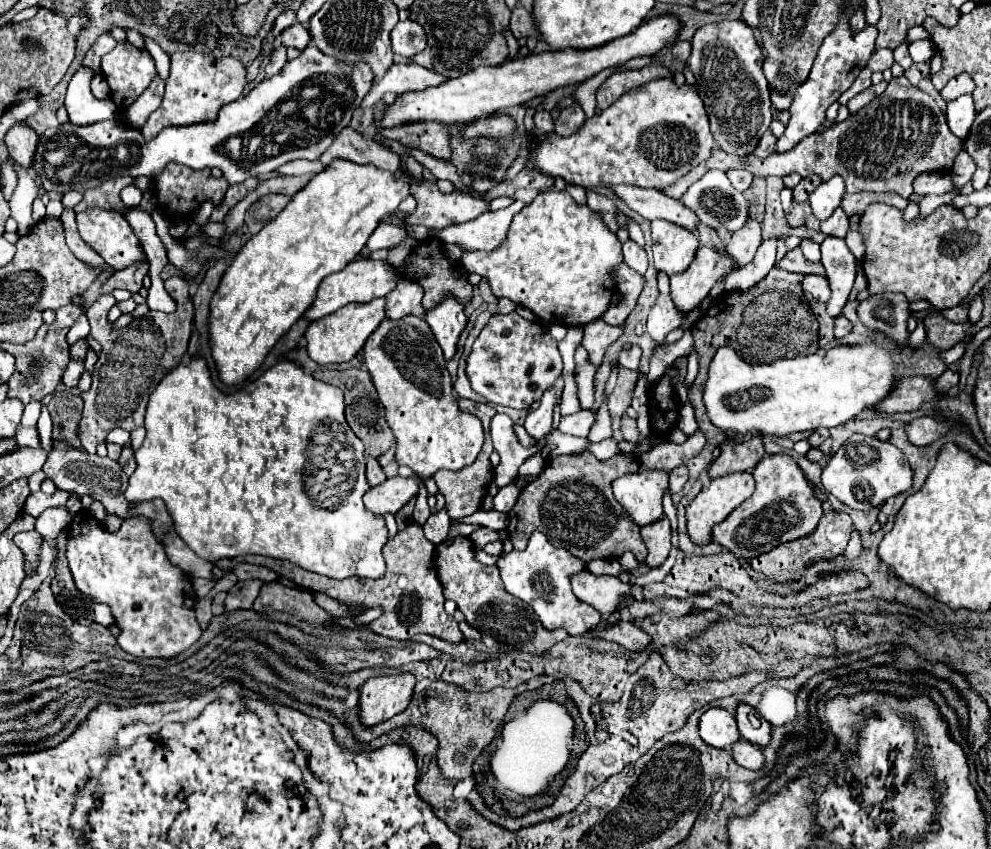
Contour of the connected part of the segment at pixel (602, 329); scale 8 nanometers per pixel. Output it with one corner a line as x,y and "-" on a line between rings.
597,319
589,325
585,325
583,331
585,331
583,343
585,343
585,349
589,351
589,359
591,359
593,365
599,367
601,361
603,361
605,349
621,335
623,325
621,327
611,327
603,319

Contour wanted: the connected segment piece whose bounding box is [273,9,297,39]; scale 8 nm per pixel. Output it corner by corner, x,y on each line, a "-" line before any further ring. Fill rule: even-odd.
286,9
276,19
275,27
273,29
275,39
279,39
281,33
295,23
297,23
296,12
291,9

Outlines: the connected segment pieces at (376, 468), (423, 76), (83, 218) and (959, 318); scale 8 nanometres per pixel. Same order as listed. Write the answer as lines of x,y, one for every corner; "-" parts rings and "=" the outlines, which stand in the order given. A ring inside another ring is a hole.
367,457
367,483
369,485
379,485
387,479
387,475
383,473
379,461
375,457
=
393,65
389,69
389,73
385,73
385,77
369,91
369,95
363,99
362,107
371,107
375,105
387,91
393,91
397,95
405,93
405,91
419,91
431,85
441,85
445,83
447,77
425,69
421,65
=
101,208
77,213
77,229
81,239
95,249
113,269
125,269
139,259
145,259
139,239
125,228
120,213
=
970,304
966,306
958,305
956,307
939,311
946,319
955,323
964,323
968,320
968,311

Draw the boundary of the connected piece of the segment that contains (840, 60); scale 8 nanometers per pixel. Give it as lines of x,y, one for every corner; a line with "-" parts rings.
845,21
845,27
835,29
829,37
825,37
825,41
817,53
817,61
813,63
813,69
811,69
805,85
801,85
801,89
797,91
797,97
793,99
793,105
789,109
791,121
789,121
783,137
777,139
775,153
785,153
785,151
793,149
803,137
807,137
809,133
815,133
817,127
823,125
827,107
833,101
837,101
843,91
849,89
849,85
855,81
857,73
867,65
871,53
875,51
877,37
876,26
866,26
861,33
851,35
847,21

